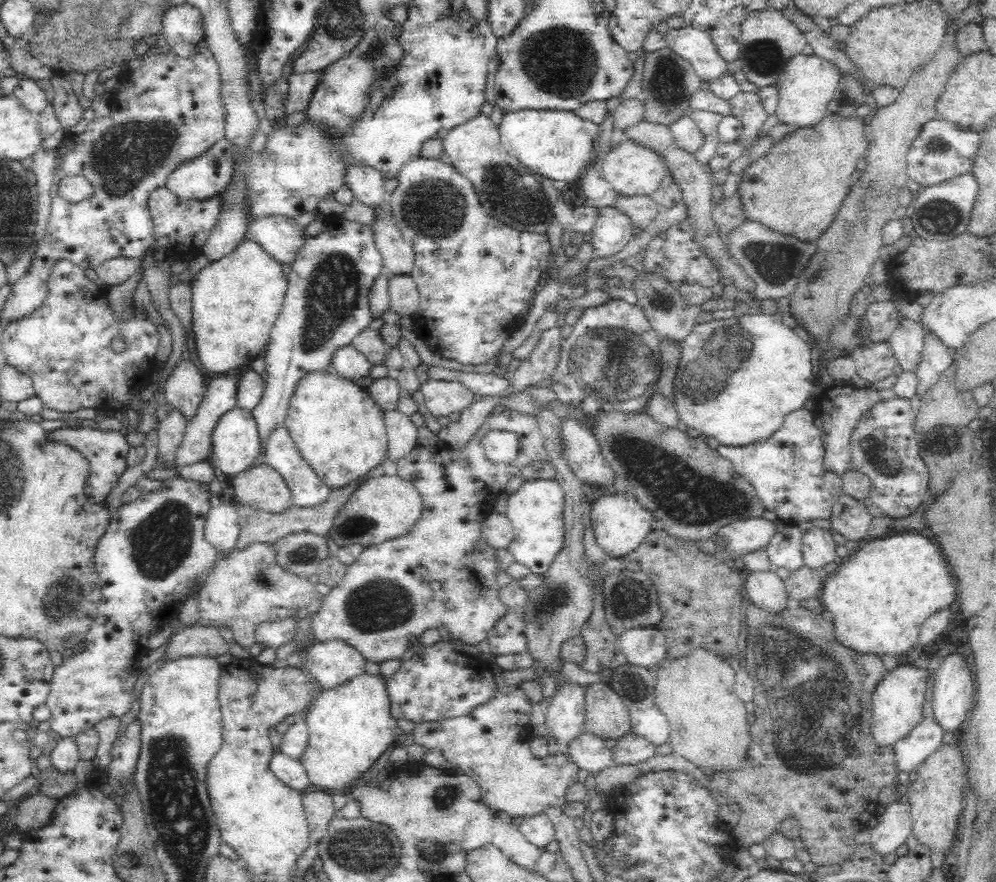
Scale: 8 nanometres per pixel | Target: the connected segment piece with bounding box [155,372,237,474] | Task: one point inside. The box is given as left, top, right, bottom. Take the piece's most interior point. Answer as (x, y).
(220, 396)

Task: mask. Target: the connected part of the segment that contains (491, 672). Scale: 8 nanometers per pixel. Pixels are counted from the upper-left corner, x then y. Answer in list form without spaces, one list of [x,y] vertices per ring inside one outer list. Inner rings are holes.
[[[438,641],[426,645],[409,660],[402,661],[400,668],[387,678],[391,715],[416,723],[466,716],[474,708],[482,708],[486,702],[490,704],[500,680],[499,671],[492,661],[456,651],[450,643]]]

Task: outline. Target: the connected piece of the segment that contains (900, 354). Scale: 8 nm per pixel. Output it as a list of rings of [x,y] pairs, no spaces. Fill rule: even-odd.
[[[899,319],[898,326],[889,336],[889,347],[894,352],[902,371],[915,372],[921,360],[925,330],[921,323]]]

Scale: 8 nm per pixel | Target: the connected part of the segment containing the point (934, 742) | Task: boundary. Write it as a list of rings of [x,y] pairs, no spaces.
[[[934,715],[920,718],[918,724],[893,746],[899,770],[907,773],[916,770],[942,744],[944,733]]]

